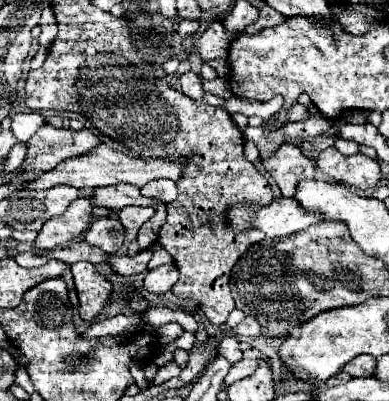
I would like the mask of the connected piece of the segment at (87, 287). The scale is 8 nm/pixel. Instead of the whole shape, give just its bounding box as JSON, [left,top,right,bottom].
[70,261,112,319]

